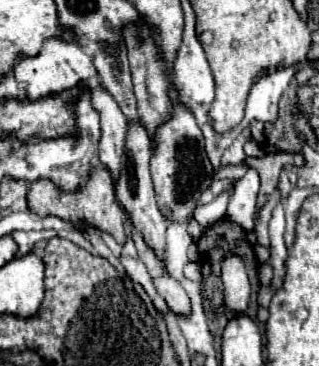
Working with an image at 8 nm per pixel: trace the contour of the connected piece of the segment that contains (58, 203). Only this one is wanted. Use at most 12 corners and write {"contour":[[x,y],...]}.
{"contour":[[96,169],[76,193],[46,179],[28,189],[28,209],[80,229],[128,239],[112,177]]}

